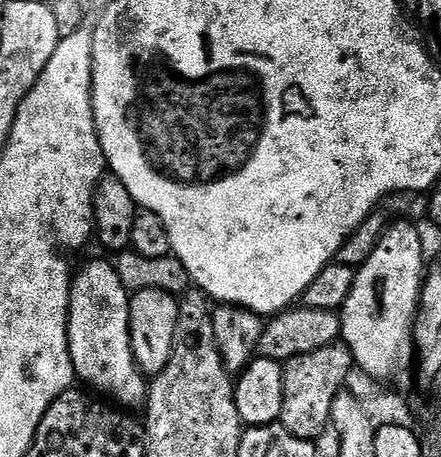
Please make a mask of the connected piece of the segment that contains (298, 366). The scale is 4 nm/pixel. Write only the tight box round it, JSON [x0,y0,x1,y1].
[278,343,352,441]

